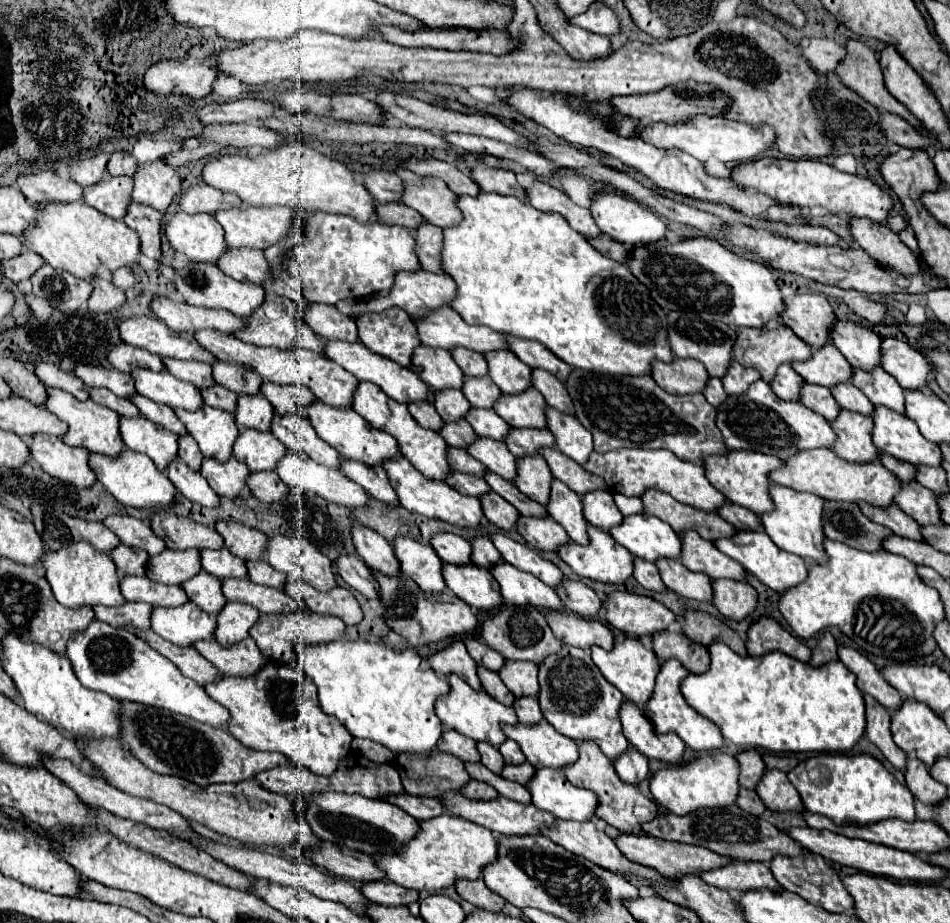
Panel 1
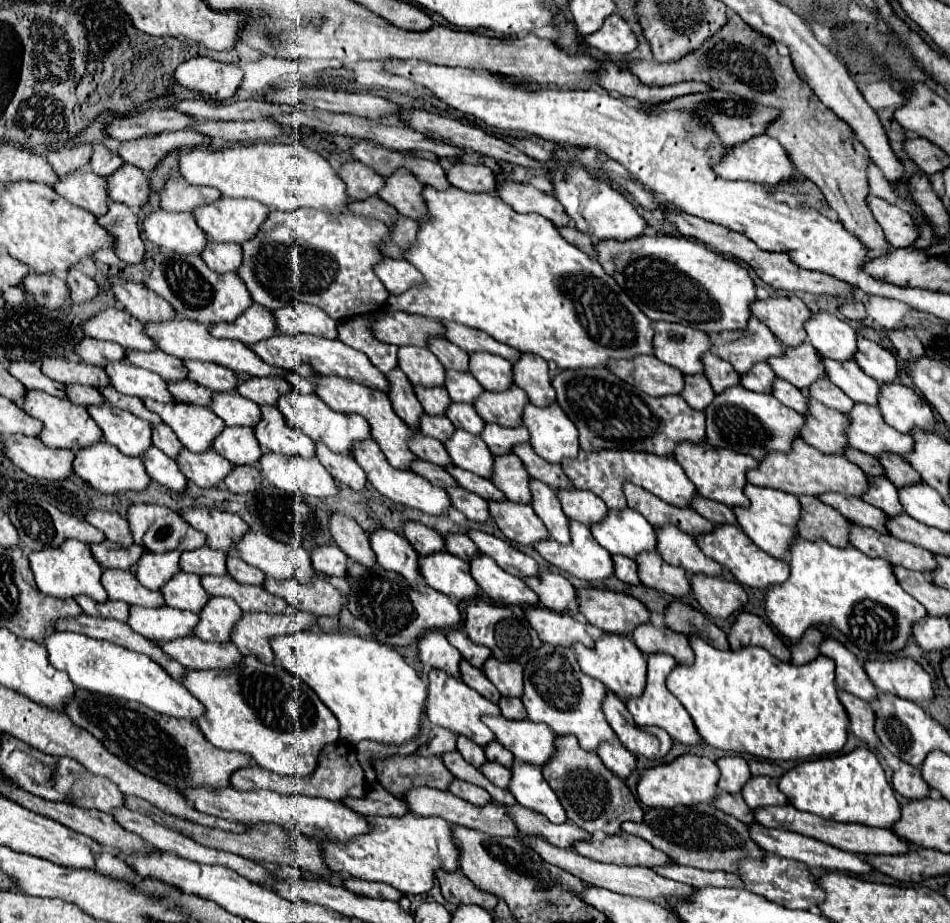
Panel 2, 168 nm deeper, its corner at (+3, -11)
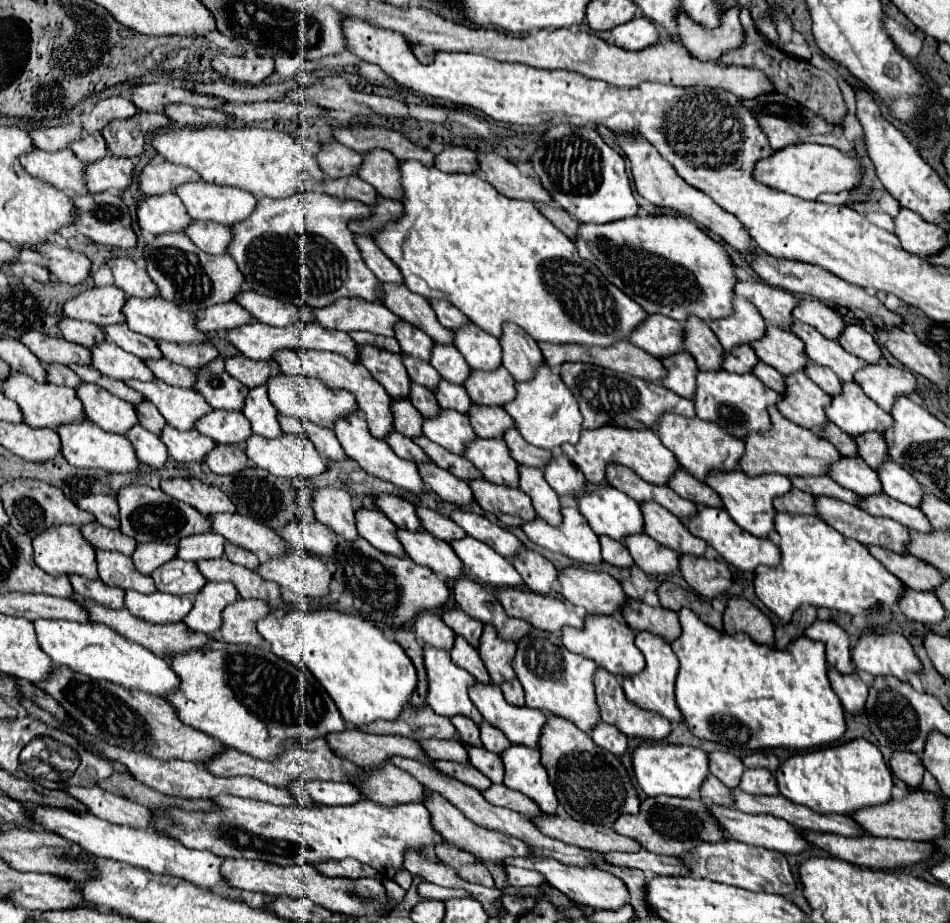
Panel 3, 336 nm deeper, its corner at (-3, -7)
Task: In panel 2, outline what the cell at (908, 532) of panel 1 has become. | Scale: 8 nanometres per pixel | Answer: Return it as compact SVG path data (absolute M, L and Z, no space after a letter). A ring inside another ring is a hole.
M823 493L823 495L819 495L819 499L823 503L829 503L843 517L847 517L855 523L873 527L875 531L885 531L885 513L869 503L863 503L857 497L847 497L847 495L839 495L839 493Z

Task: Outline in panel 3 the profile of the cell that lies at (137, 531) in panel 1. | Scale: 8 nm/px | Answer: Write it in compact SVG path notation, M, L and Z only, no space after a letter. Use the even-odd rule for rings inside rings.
M89 495L77 503L83 511L95 515L97 523L109 529L119 529L119 505L111 495Z

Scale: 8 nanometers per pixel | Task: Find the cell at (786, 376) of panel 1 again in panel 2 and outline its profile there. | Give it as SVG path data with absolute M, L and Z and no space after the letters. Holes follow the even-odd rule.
M755 363L747 373L741 375L741 385L751 389L751 391L761 391L761 393L771 393L771 385L773 385L773 371L767 363Z

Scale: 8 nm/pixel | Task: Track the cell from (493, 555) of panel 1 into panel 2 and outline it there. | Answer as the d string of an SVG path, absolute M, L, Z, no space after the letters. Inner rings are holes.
M449 533L443 537L445 539L445 551L449 551L451 555L457 555L465 561L469 561L471 557L475 557L479 551L473 545L473 541L467 535L457 535L457 533Z

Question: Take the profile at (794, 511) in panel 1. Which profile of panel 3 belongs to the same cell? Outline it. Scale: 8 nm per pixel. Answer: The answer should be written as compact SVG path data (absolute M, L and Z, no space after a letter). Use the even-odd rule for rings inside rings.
M713 471L707 477L707 485L713 491L719 493L727 513L733 517L733 521L741 529L749 531L755 537L763 537L763 539L769 539L769 533L773 533L773 529L775 529L775 515L777 515L777 511L773 509L773 499L779 497L779 495L785 495L785 493L789 493L793 489L789 477L783 477L783 475L749 477L743 471L731 471L731 473Z

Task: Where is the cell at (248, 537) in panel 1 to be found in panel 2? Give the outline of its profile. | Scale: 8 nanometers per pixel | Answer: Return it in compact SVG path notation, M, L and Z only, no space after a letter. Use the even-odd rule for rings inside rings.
M189 507L181 509L181 517L193 525L195 529L203 531L207 535L207 545L213 549L231 551L235 537L245 535L249 527L239 519L239 515L217 511L217 509L205 509L205 507Z

